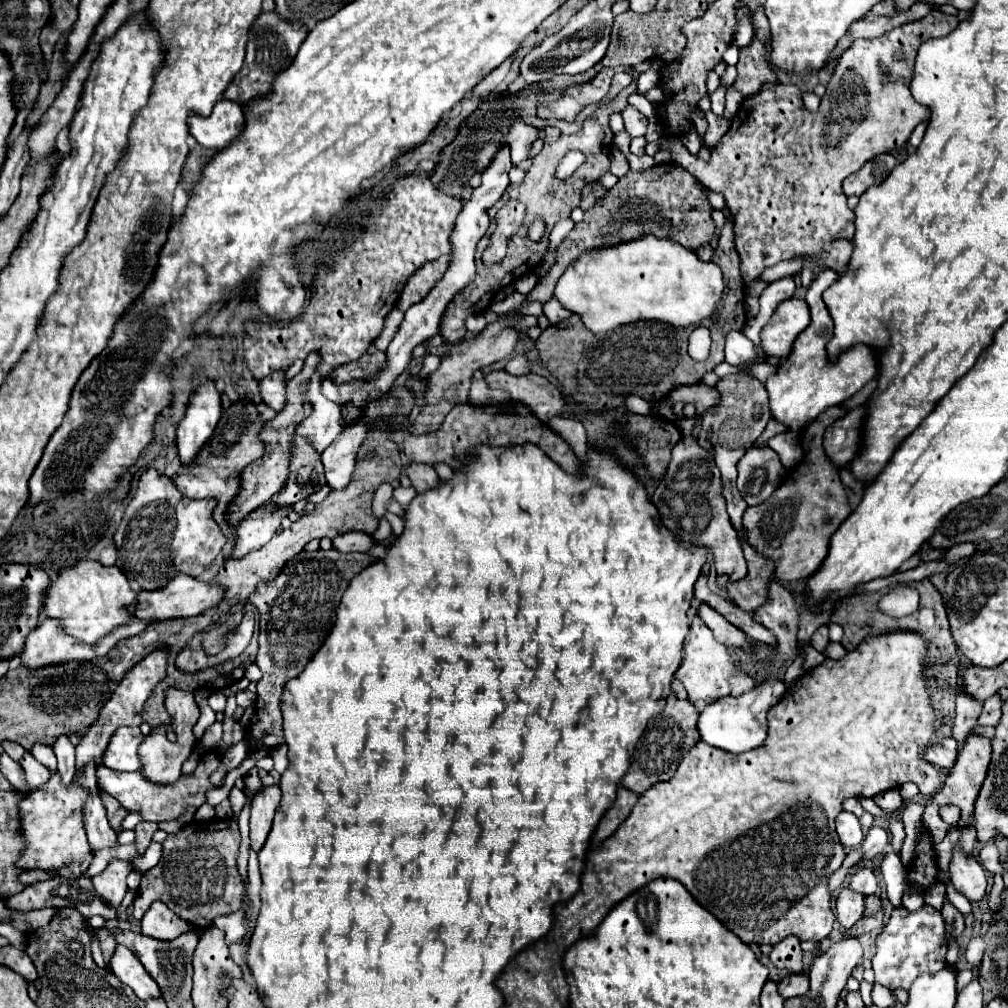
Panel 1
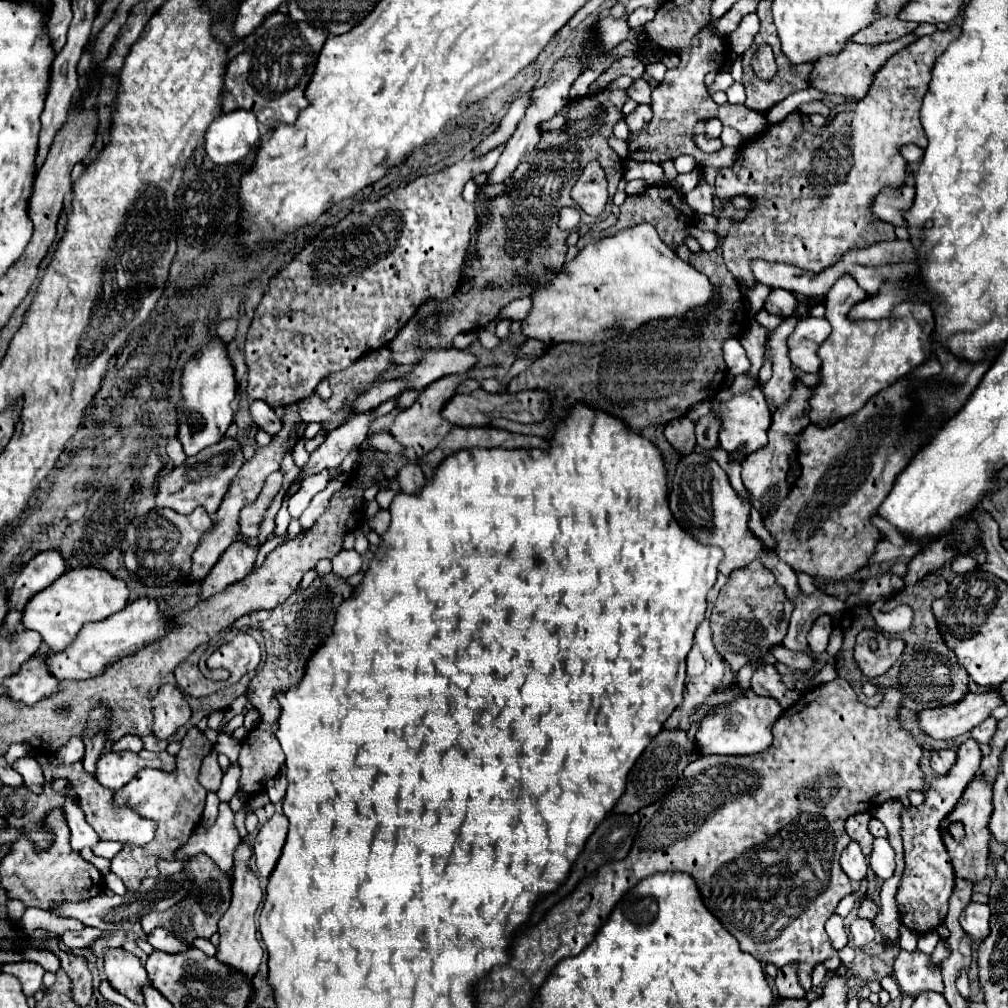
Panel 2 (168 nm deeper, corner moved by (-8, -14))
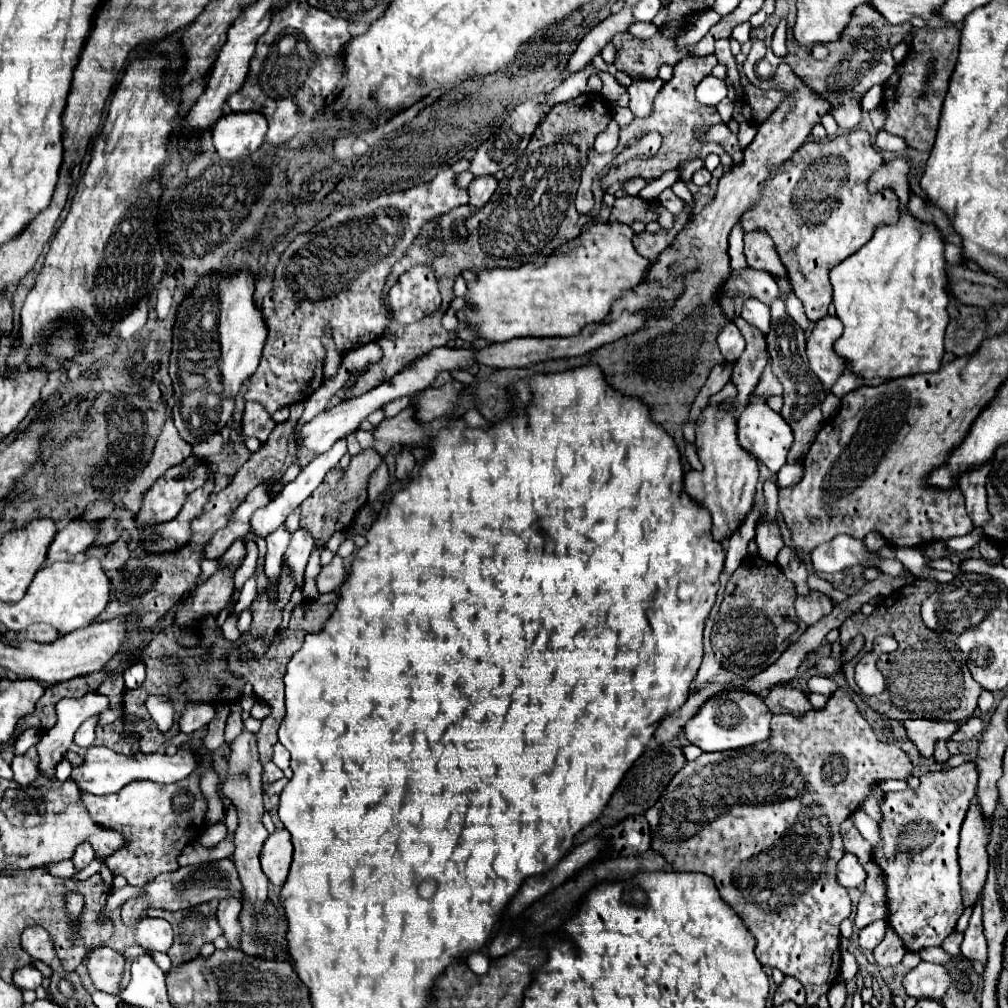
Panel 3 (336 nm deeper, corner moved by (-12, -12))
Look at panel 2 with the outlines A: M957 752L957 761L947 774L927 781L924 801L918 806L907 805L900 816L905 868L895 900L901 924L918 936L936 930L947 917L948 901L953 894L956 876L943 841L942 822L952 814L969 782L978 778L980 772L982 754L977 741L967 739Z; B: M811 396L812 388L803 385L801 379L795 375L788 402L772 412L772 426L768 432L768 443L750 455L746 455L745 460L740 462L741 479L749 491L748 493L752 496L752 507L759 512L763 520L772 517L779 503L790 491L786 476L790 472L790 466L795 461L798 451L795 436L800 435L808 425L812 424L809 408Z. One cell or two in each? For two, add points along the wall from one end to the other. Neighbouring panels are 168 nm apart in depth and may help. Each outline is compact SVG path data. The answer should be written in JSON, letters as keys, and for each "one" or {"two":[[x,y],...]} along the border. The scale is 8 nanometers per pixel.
{"A":"one","B":"one"}

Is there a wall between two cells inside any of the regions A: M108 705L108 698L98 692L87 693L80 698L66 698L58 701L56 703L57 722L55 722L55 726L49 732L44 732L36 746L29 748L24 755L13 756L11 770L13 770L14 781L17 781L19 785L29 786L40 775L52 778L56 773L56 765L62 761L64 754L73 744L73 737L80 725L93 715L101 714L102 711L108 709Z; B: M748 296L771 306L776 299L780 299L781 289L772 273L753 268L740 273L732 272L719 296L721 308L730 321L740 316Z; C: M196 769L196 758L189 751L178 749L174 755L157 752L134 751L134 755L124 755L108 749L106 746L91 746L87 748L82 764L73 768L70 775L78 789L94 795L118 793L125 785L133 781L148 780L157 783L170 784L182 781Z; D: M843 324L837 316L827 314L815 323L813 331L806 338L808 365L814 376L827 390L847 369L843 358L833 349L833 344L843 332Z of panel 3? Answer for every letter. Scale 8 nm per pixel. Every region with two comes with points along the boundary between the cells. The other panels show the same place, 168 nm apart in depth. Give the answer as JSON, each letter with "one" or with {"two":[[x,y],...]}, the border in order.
{"A":{"two":[[36,746],[39,772],[41,774]]},"B":"one","C":"one","D":"one"}

